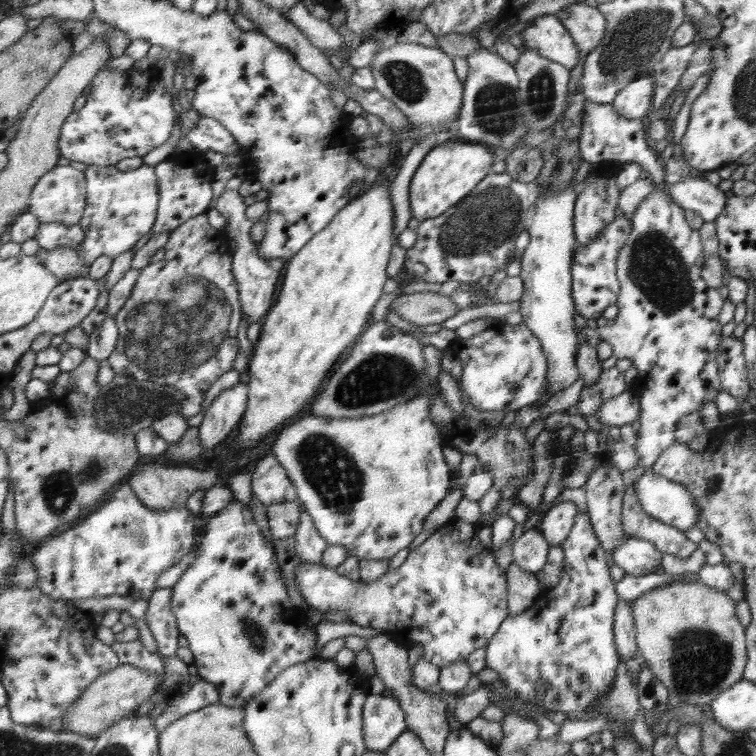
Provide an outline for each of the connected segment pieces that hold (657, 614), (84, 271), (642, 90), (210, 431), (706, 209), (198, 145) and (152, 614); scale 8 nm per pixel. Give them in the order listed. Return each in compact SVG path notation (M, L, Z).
M700 581L674 582L630 600L639 654L667 686L669 694L690 705L711 704L742 680L746 664L744 626L736 618L734 602L725 592Z
M69 246L54 250L45 250L42 247L38 256L42 259L44 266L59 280L66 279L66 276L86 277L89 272L89 266L87 267L78 256L77 250Z
M646 72L640 74L639 78L631 85L622 89L611 105L615 107L624 118L642 118L647 116L652 102L652 92L654 92L654 80L652 76L644 76Z
M246 381L223 390L212 402L198 426L200 442L206 450L220 444L241 422L248 402Z
M682 178L677 183L666 185L665 190L670 191L671 198L680 206L683 206L686 211L693 210L706 222L715 220L728 200L724 191L721 191L718 186L709 183L706 179Z
M202 116L190 130L189 137L194 152L213 150L227 155L238 153L239 150L234 135L214 118Z
M156 588L149 598L145 618L148 628L157 642L160 656L176 656L178 650L178 629L176 617L171 611L172 588Z

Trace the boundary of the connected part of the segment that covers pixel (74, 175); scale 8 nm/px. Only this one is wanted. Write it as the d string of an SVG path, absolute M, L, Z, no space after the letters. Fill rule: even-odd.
M56 165L40 179L30 200L30 210L36 213L44 223L62 223L68 226L79 224L86 203L86 179L83 171L70 165Z

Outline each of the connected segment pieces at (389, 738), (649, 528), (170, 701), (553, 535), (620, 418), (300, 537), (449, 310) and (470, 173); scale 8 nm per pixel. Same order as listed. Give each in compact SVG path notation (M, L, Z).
M369 693L363 706L363 738L367 750L388 750L404 730L404 712L394 697Z
M634 484L625 487L625 495L622 523L627 536L648 539L661 552L680 559L688 559L695 553L697 544L688 539L684 531L644 512Z
M199 678L191 684L186 693L179 691L167 695L167 706L162 714L155 718L156 727L160 733L167 729L175 720L189 712L196 712L208 705L219 702L219 689L212 682Z
M572 501L549 507L539 528L550 547L561 546L575 525L578 508Z
M628 389L614 398L605 400L598 406L595 416L604 426L620 428L638 420L640 405L637 393Z
M303 508L299 516L296 532L293 534L296 541L296 552L302 563L316 563L322 565L322 554L326 550L326 539L318 531L311 515Z
M418 292L397 296L390 304L388 312L400 316L400 318L409 323L424 327L425 325L440 325L442 322L448 320L449 317L452 317L452 315L456 315L458 310L462 308L461 306L456 308L454 302L450 300L450 297L444 296L444 294L438 294L436 292Z
M450 140L450 142L445 142L438 147L430 148L410 181L408 196L411 218L416 218L418 222L424 222L427 218L436 218L440 214L446 213L451 206L462 201L491 172L492 163L496 161L496 153L486 144L458 142L456 140Z

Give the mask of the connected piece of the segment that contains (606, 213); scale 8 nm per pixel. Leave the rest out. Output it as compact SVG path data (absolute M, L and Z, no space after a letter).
M610 159L602 163L590 164L591 170L581 182L582 191L575 208L575 234L576 246L588 244L602 232L604 226L614 220L618 212L618 199L621 190L616 184L616 175L621 171L623 163Z

